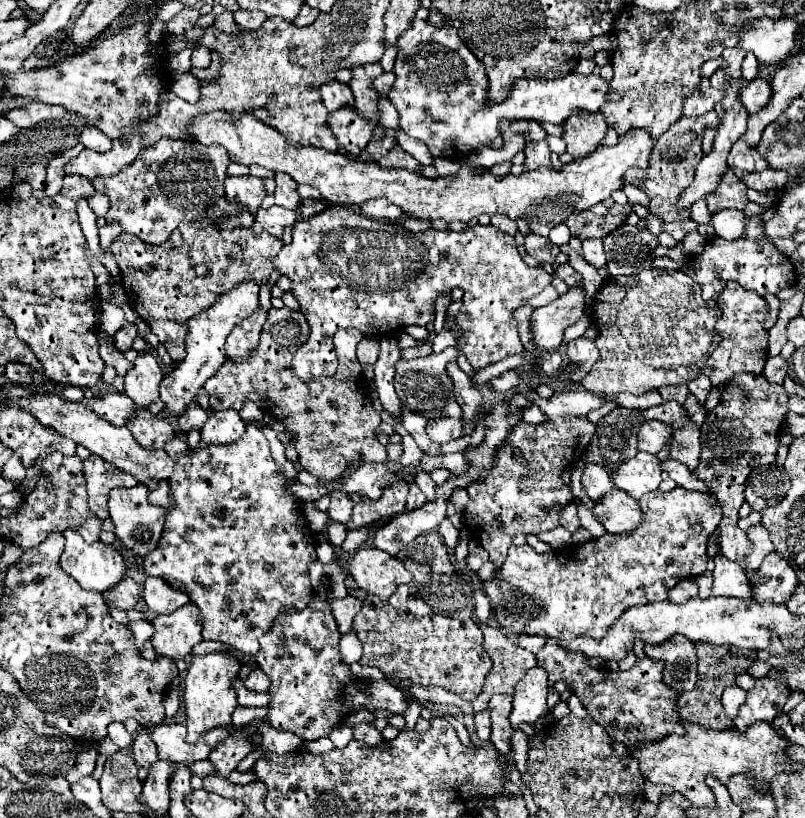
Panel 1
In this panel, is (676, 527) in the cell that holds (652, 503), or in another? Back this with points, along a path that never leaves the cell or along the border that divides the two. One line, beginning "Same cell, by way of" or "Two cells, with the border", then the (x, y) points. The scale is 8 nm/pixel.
Same cell, by way of (670, 508)

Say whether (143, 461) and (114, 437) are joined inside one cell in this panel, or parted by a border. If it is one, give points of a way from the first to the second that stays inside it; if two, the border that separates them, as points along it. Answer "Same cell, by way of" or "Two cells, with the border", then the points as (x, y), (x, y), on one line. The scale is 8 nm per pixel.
Same cell, by way of (128, 443)

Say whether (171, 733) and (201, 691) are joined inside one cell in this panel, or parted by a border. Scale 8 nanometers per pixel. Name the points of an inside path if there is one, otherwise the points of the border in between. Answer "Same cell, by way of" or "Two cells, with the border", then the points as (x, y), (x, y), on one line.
Two cells, with the border (185, 725), (187, 731), (186, 739), (188, 743), (197, 743), (202, 735), (206, 734), (208, 731), (211, 731), (213, 728), (227, 728)

